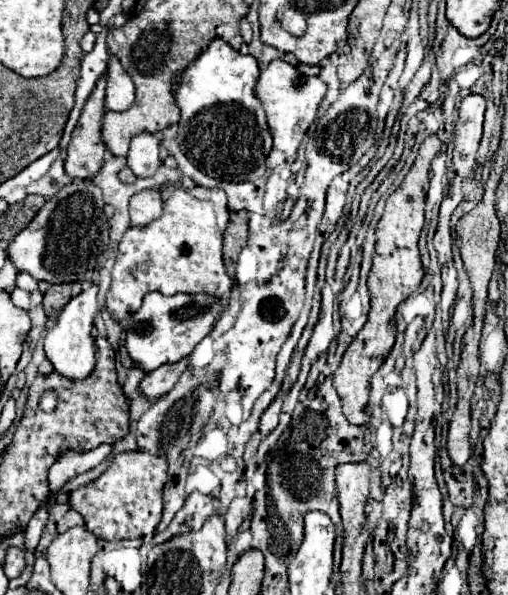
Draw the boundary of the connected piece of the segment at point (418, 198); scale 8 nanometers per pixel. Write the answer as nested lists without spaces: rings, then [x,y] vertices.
[[[431,135],[423,141],[419,155],[403,179],[403,185],[387,197],[385,213],[375,229],[375,255],[373,255],[373,267],[369,273],[369,293],[371,293],[371,311],[365,327],[359,331],[359,335],[353,339],[353,343],[347,347],[343,361],[339,369],[333,375],[333,385],[341,397],[343,413],[349,423],[363,425],[369,421],[367,415],[367,401],[369,401],[369,379],[375,375],[375,371],[383,365],[385,357],[393,349],[397,327],[393,321],[397,305],[407,299],[419,285],[425,275],[421,267],[421,255],[419,255],[419,233],[423,229],[423,203],[425,203],[425,191],[427,191],[427,173],[431,169],[431,161],[437,157],[441,149],[441,141],[437,135]]]

